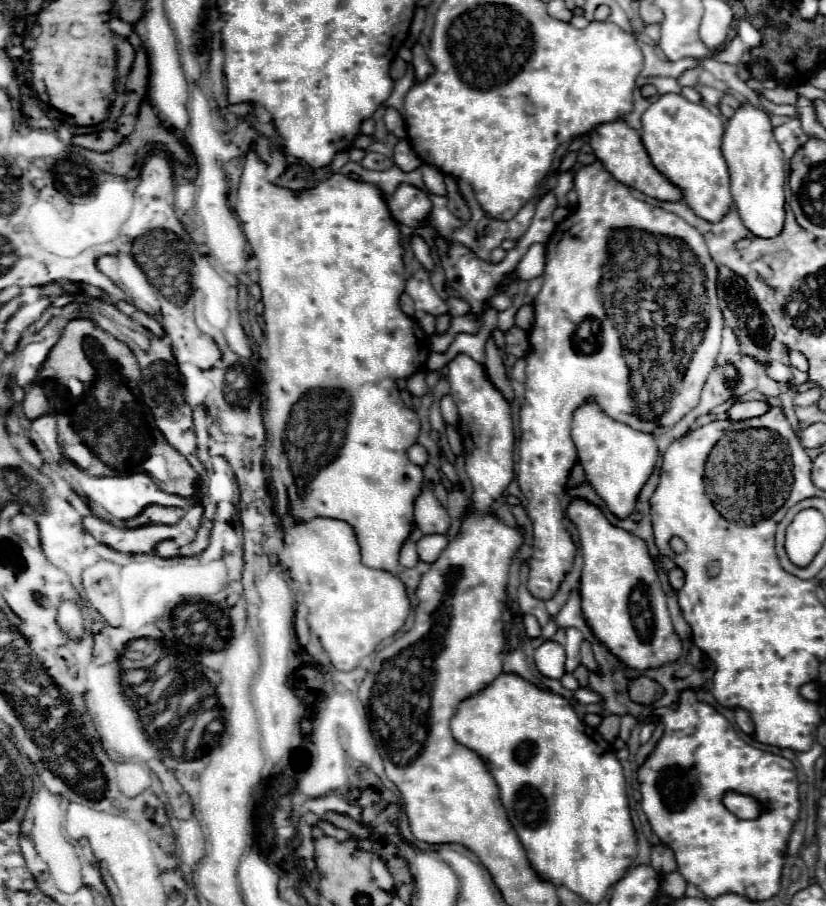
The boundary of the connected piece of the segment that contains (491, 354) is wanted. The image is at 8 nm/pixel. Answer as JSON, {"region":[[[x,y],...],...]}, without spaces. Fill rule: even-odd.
{"region":[[[493,335],[487,339],[487,363],[485,363],[485,369],[493,381],[493,385],[503,393],[505,401],[513,401],[513,389],[509,385],[509,377],[507,377],[507,371],[503,367],[503,359],[501,359],[501,353],[499,349],[495,347],[493,343]]]}

